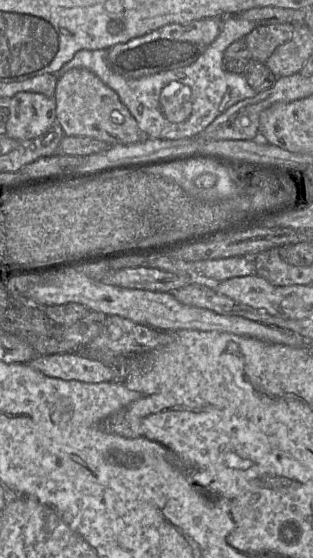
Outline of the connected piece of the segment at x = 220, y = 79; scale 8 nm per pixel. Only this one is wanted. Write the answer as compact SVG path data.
M225 16L219 35L194 63L138 79L125 78L110 68L109 49L79 50L56 74L59 78L73 68L92 71L118 94L140 129L150 138L178 140L195 137L232 105L257 94L244 74L228 72L223 66L224 52L228 46L244 38L255 27L253 22L240 16Z

